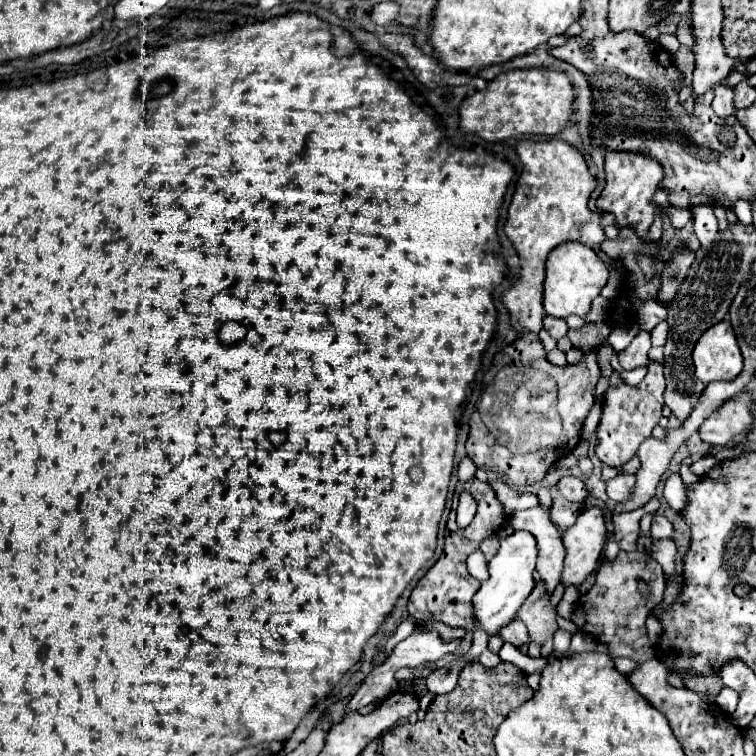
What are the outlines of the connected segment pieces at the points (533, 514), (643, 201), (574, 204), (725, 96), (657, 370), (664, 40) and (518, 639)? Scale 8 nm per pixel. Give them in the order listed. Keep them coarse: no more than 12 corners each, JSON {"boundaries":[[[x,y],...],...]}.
{"boundaries":[[[548,508],[520,510],[508,522],[536,538],[536,572],[548,594],[560,584],[566,550]],[[608,150],[606,186],[596,202],[618,228],[640,238],[652,226],[650,202],[660,164]],[[520,140],[504,232],[520,278],[500,300],[538,334],[548,252],[606,240],[596,188],[562,140]],[[714,86],[714,112],[720,118],[734,114],[732,88]],[[662,364],[604,394],[596,456],[620,468],[658,424]],[[660,34],[658,42],[670,54],[676,54],[680,42],[674,34]],[[512,620],[500,636],[504,642],[520,648],[530,642],[526,626]]]}

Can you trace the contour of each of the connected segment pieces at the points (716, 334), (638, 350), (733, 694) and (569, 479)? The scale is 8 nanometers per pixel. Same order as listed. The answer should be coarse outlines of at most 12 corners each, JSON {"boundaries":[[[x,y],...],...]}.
{"boundaries":[[[728,320],[694,348],[696,376],[734,380],[742,354]],[[636,334],[620,352],[624,370],[648,364],[650,334]],[[722,688],[716,704],[732,714],[738,706],[738,692]],[[576,476],[558,482],[562,496],[582,504],[588,496],[586,484]]]}

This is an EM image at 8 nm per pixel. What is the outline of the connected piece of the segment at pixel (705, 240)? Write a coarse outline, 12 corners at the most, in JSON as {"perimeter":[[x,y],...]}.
{"perimeter":[[694,206],[694,232],[702,246],[718,234],[714,206]]}

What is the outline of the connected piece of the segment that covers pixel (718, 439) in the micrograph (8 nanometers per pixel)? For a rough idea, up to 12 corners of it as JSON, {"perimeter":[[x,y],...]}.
{"perimeter":[[748,390],[726,400],[700,426],[700,440],[728,446],[752,428]]}

